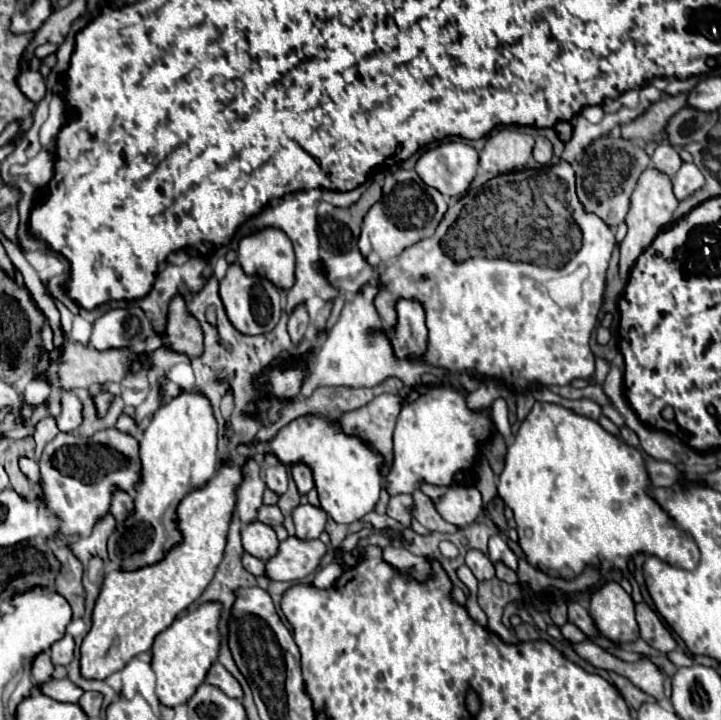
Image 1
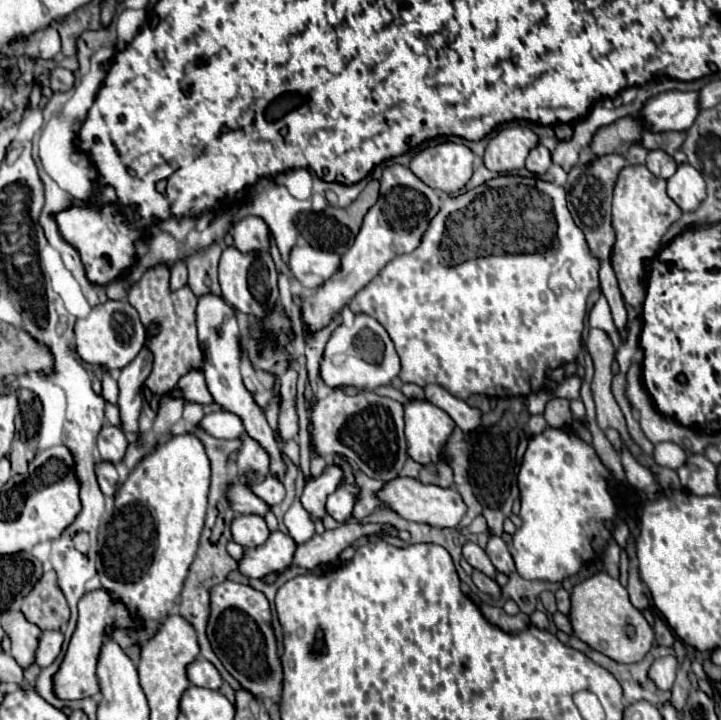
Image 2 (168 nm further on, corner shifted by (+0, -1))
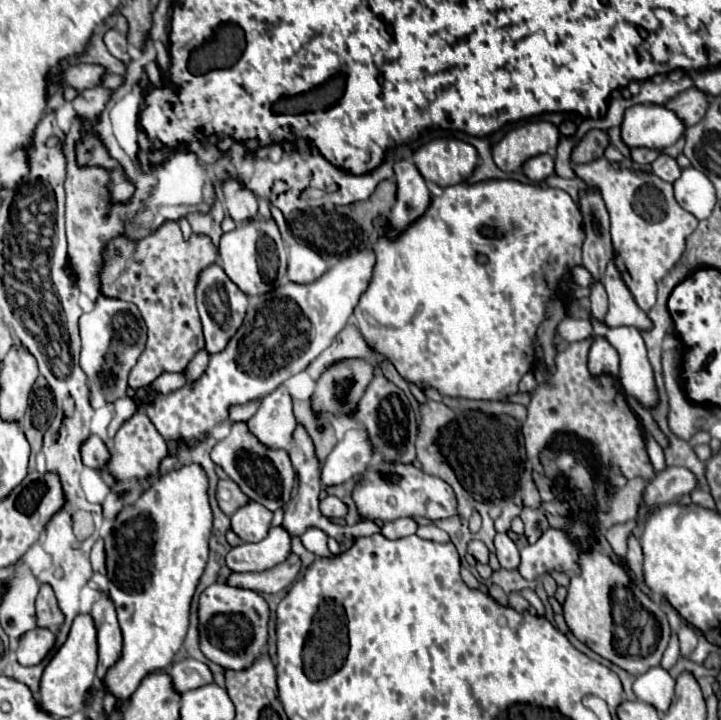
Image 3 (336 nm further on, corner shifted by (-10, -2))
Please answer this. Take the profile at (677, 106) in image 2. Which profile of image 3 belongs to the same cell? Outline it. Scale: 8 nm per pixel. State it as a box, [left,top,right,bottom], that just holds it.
[621,104,685,150]

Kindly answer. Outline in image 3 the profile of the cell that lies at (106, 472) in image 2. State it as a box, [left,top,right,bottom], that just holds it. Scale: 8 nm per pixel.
[81,434,109,468]

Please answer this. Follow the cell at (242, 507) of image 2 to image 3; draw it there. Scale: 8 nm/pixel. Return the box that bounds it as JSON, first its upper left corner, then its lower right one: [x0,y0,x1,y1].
[215,480,249,516]

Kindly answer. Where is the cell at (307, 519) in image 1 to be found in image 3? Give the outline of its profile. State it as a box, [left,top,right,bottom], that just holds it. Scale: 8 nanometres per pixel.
[321,428,373,486]

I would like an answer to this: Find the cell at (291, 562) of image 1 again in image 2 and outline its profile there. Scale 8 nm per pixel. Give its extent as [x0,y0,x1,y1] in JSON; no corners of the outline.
[239,531,297,577]

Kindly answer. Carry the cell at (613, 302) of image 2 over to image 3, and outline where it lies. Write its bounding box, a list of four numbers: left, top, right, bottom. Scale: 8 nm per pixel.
[591,318,659,410]

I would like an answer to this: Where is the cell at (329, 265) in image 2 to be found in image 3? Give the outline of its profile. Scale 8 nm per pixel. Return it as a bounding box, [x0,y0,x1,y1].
[287,244,327,284]

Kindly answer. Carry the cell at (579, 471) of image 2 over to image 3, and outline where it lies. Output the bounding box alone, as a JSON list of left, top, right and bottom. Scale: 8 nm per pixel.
[517,530,581,580]

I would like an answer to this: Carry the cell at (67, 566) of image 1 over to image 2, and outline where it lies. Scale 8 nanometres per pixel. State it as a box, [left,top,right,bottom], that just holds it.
[21,569,71,629]

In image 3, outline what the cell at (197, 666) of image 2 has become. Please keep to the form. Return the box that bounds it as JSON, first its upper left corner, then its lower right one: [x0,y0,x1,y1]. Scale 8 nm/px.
[167,656,213,694]

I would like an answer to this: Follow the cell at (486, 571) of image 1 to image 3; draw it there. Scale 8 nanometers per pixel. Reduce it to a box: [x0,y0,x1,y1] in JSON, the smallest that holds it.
[467,540,489,564]

